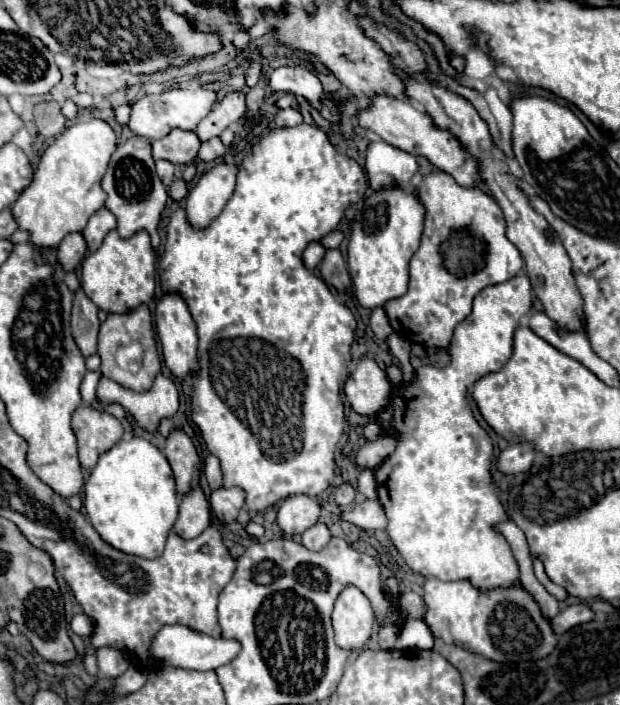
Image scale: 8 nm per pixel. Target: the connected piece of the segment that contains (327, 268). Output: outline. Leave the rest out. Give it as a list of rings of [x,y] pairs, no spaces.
[[[326,249],[326,255],[320,263],[320,273],[322,273],[322,279],[328,285],[336,287],[338,291],[344,291],[350,287],[350,275],[346,269],[346,261],[338,249]]]

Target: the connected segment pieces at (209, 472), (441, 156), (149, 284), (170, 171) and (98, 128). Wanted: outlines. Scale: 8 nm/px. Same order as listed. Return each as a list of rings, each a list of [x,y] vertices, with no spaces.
[[[208,455],[204,461],[204,475],[208,479],[210,489],[222,487],[222,469],[220,469],[220,459],[214,455]]]
[[[374,95],[370,99],[370,103],[358,111],[356,119],[358,119],[360,127],[376,133],[386,143],[390,143],[390,145],[394,145],[406,153],[426,157],[432,165],[436,165],[438,169],[452,175],[456,183],[460,183],[464,187],[474,187],[480,181],[478,179],[478,163],[462,149],[458,139],[454,139],[454,135],[450,135],[450,131],[436,129],[432,125],[430,115],[424,113],[420,107],[414,107],[414,103],[410,103],[410,99]]]
[[[112,229],[102,245],[88,253],[82,263],[82,289],[94,301],[98,309],[108,313],[126,313],[138,305],[150,303],[156,287],[156,259],[150,245],[150,235],[142,229],[132,237],[122,239],[116,229]]]
[[[156,161],[156,171],[158,171],[158,175],[166,187],[176,179],[176,169],[170,161]]]
[[[88,119],[66,127],[46,149],[34,173],[34,183],[26,187],[24,195],[12,205],[14,215],[18,215],[18,227],[30,231],[30,243],[58,247],[70,231],[82,231],[86,227],[90,215],[104,205],[106,193],[102,189],[102,177],[114,149],[116,133],[102,119]]]

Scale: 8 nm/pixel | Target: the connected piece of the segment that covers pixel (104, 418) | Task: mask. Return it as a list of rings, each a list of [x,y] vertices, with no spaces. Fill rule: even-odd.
[[[78,407],[72,415],[72,429],[78,439],[78,459],[80,465],[92,469],[102,453],[106,453],[124,435],[122,423],[94,407]]]

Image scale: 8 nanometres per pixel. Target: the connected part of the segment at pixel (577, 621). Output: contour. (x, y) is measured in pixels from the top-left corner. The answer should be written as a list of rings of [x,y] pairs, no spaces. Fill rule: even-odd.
[[[576,603],[576,605],[564,607],[564,609],[556,615],[556,619],[552,619],[552,627],[554,627],[554,621],[556,621],[556,633],[564,633],[564,631],[568,631],[570,627],[588,623],[590,619],[594,619],[592,609],[590,609],[586,603]]]

